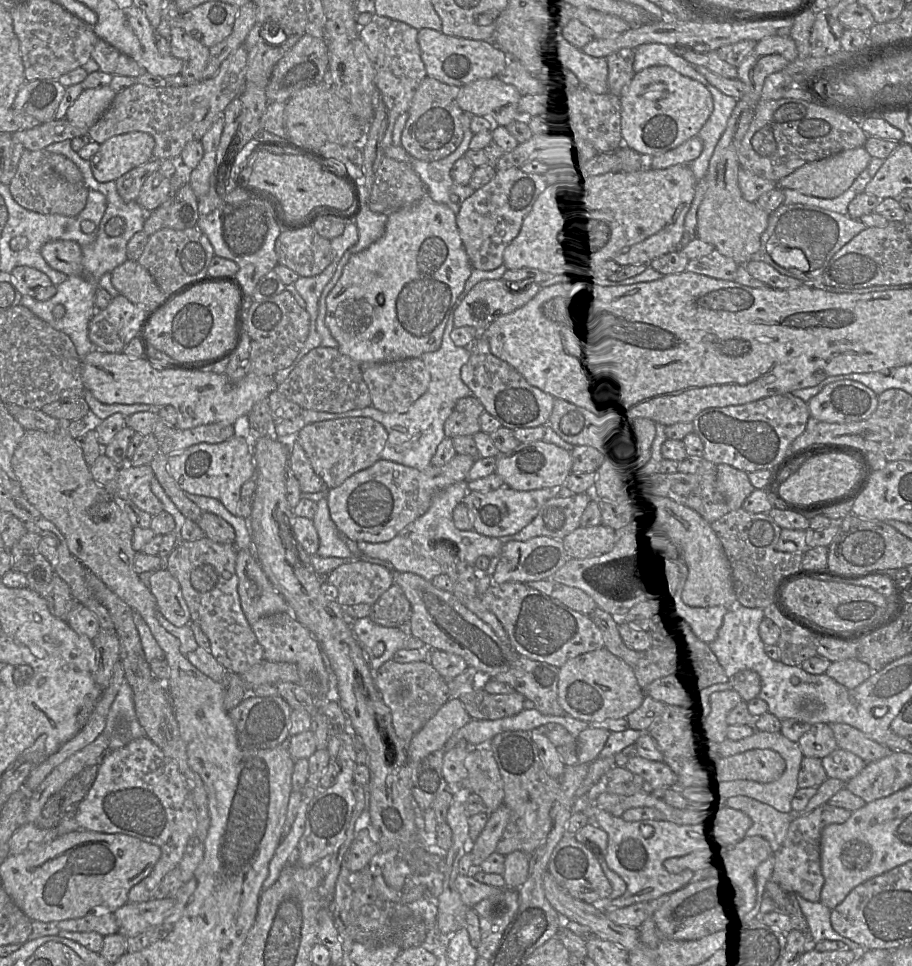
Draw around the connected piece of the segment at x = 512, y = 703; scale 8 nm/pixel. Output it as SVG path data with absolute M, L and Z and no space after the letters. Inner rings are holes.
M473 690L459 696L465 710L475 720L497 720L521 712L526 698L519 692L490 694L484 690Z

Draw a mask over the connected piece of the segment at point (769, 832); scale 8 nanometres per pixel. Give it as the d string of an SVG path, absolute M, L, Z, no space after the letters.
M733 796L728 799L730 805L744 810L752 818L749 835L757 835L766 839L775 854L781 848L793 821L792 812L779 812L772 806L749 796Z

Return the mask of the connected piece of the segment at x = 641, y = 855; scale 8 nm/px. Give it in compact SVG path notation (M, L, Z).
M586 801L580 804L577 810L581 810L590 823L599 826L608 834L608 848L604 858L608 867L627 885L622 896L601 903L603 909L618 909L640 902L650 902L687 886L693 880L689 869L672 874L665 869L665 861L694 853L715 851L705 826L682 826L667 820L627 822L622 817L615 817L599 809L595 803Z

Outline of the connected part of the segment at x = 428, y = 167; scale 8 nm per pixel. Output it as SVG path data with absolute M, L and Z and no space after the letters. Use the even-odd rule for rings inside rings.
M466 112L461 116L465 134L461 145L452 154L433 162L412 158L411 166L427 186L429 196L435 202L446 204L456 215L464 201L475 192L469 185L455 183L451 177L454 164L466 155L473 136L477 134L471 130L472 116L475 115Z

